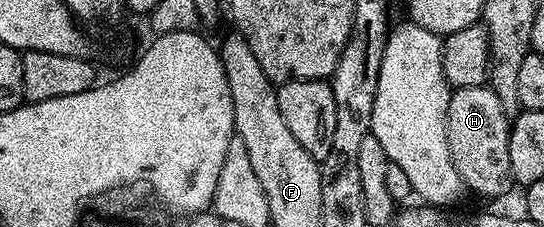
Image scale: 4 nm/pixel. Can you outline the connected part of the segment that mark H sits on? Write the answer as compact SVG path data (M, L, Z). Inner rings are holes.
M490 85L451 90L446 118L448 149L452 153L452 165L456 165L456 173L460 173L467 192L475 191L486 199L498 199L515 186L512 161L508 161L510 124L500 98Z

